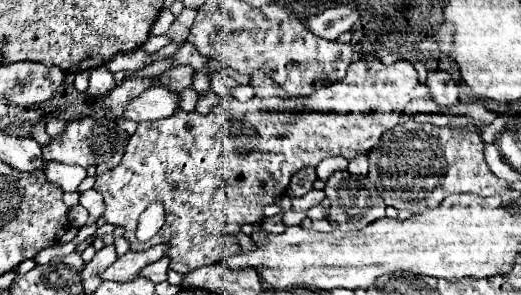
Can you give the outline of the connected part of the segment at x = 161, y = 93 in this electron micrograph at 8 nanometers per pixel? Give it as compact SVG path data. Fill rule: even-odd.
M163 86L147 88L143 94L133 98L127 108L123 118L133 120L133 122L145 122L145 120L161 120L171 116L179 106L179 96L175 92L169 92Z

